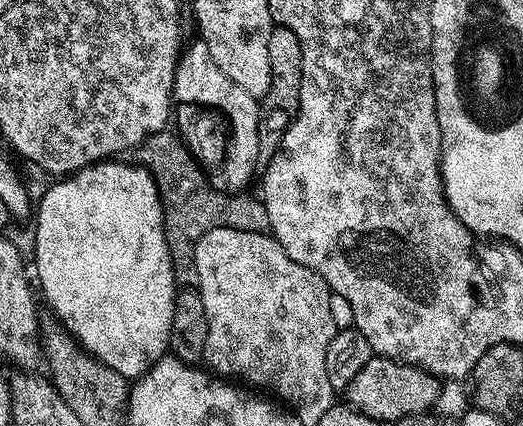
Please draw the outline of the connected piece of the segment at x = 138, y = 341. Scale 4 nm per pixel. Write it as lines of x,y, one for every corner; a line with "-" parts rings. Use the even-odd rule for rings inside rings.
110,158
104,162
80,168
77,172
58,179
41,196
35,208
37,214
37,229
33,232
33,260
37,263
37,280
39,292
45,295
49,308
61,319
60,327
68,332
90,356
107,365
115,374
125,377
126,381
136,381
138,376
143,376
155,362
169,352
169,335
171,334
171,314
173,303
177,300
179,289
171,283
171,263
167,254
165,238
165,219
162,217
161,200
158,198
157,187
147,168
133,164
116,164
116,159

